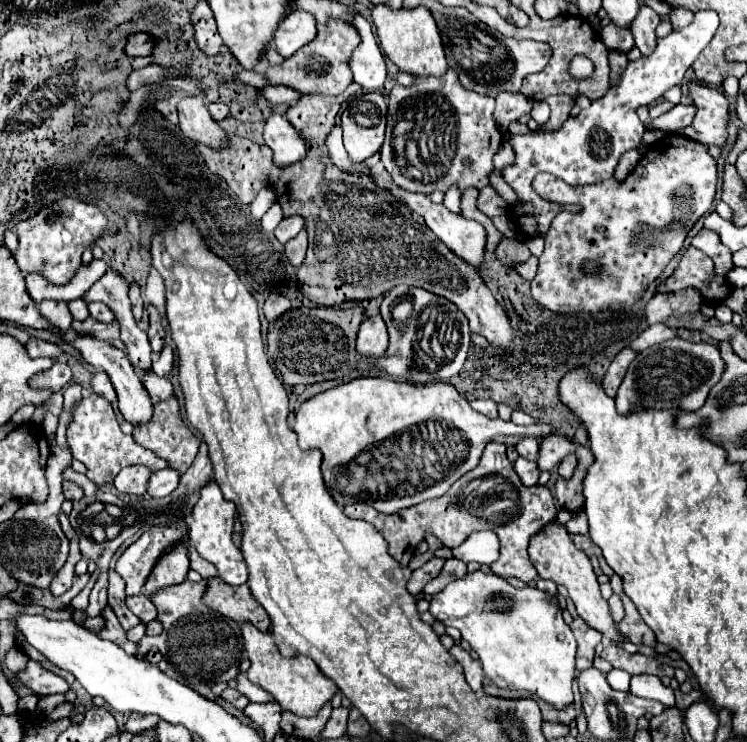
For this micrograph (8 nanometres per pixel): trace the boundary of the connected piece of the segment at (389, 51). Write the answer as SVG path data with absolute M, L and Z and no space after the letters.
M374 5L372 21L378 29L382 51L400 71L410 73L414 77L442 77L444 71L448 71L438 27L426 7L392 11L386 5Z

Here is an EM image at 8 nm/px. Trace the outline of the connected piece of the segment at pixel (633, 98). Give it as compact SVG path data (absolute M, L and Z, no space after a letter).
M696 11L692 25L678 33L670 33L664 39L658 39L654 53L642 55L636 61L628 61L618 83L608 85L604 97L594 99L592 105L588 109L582 109L576 117L566 119L566 123L558 131L550 131L544 135L542 131L534 135L512 135L510 145L516 151L516 161L502 171L502 177L518 193L518 203L514 207L508 207L508 215L516 223L516 227L520 227L530 237L544 235L552 219L560 211L564 211L562 205L554 201L542 201L542 197L532 191L532 181L540 171L548 171L572 187L612 177L620 155L630 149L638 149L642 141L644 123L638 121L636 109L640 105L654 103L658 97L662 97L664 91L680 85L684 73L690 69L700 51L710 43L718 25L720 23L716 13Z

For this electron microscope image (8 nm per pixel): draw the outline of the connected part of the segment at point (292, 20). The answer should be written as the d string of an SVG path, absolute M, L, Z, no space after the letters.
M296 9L280 23L272 45L282 57L290 57L314 37L316 37L316 19L310 13Z

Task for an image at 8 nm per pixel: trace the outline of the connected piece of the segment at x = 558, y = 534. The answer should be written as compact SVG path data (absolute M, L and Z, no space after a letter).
M550 521L548 525L544 525L544 529L530 539L528 555L530 555L532 565L538 571L538 577L540 579L550 579L556 585L564 585L568 589L568 595L574 601L578 615L590 627L594 627L596 631L600 631L604 635L604 639L608 639L608 641L622 641L622 635L620 635L616 623L610 617L608 603L600 595L600 589L598 589L598 581L596 581L596 573L592 569L592 563L590 563L588 555L574 545L574 541L572 541L572 537L570 537L570 533L566 531L564 525L560 525L558 521Z

